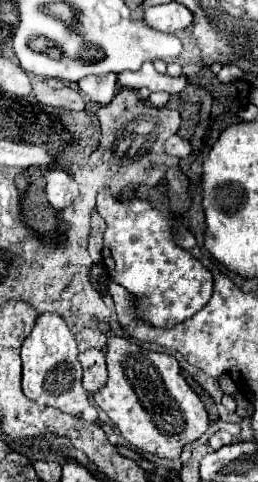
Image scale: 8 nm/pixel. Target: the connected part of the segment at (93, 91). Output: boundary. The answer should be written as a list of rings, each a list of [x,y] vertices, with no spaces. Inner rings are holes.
[[[115,74],[87,76],[87,78],[79,80],[79,92],[89,96],[99,106],[105,106],[107,102],[111,102],[117,90],[119,90],[119,86],[117,86],[117,76]]]

